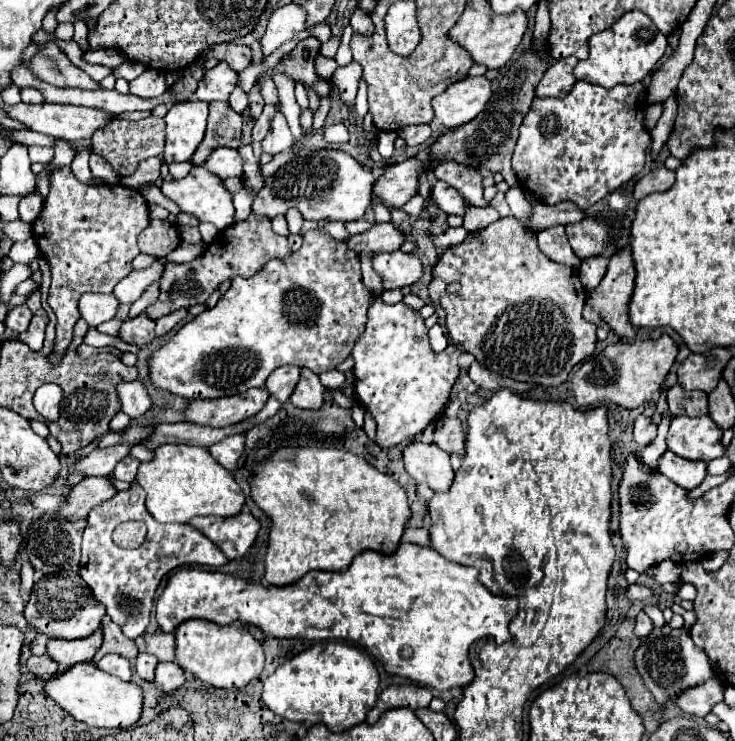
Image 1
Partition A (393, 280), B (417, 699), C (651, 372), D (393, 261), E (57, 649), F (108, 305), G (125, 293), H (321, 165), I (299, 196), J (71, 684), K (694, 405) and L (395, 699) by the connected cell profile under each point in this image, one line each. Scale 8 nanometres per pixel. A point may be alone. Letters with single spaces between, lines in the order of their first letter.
A D
B L
C
E
F
G
H I
J
K

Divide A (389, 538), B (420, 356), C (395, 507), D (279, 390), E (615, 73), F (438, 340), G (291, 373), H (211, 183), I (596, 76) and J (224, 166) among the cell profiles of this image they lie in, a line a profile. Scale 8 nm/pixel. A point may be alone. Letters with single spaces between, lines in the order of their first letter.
A C
B
D G
E I
F
H
J

